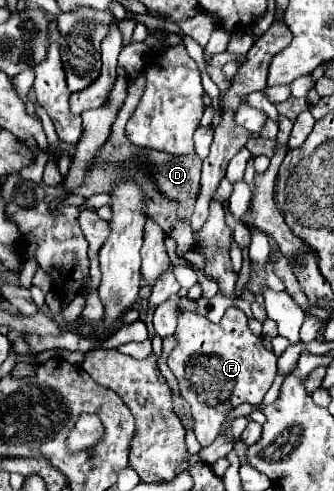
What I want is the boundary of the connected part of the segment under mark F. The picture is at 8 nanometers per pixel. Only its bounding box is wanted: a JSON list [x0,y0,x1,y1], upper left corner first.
[167,307,277,447]

